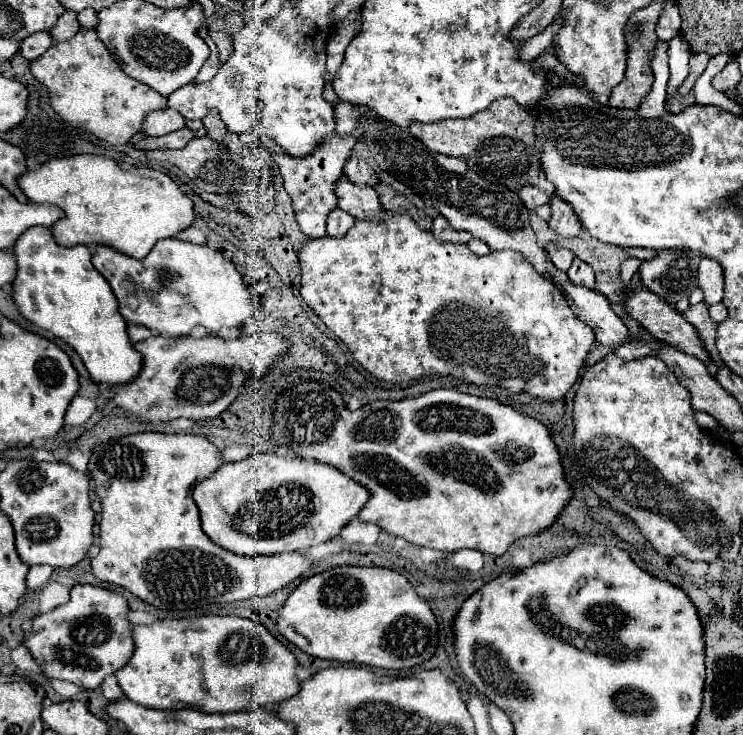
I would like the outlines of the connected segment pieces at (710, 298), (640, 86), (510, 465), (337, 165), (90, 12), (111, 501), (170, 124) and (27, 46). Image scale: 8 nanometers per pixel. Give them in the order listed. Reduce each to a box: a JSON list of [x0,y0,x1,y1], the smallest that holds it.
[[697,257,723,305],[609,27,657,109],[271,379,571,555],[277,135,355,239],[78,8,98,29],[89,433,311,609],[143,107,185,135],[21,31,53,61]]

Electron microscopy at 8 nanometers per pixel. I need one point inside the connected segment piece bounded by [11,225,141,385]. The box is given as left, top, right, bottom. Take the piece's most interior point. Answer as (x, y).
(57, 288)

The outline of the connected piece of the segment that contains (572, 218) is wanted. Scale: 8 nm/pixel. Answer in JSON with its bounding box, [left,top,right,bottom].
[547,195,581,237]

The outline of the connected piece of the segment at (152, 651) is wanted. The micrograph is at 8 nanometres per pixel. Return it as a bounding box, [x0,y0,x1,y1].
[115,615,299,713]

